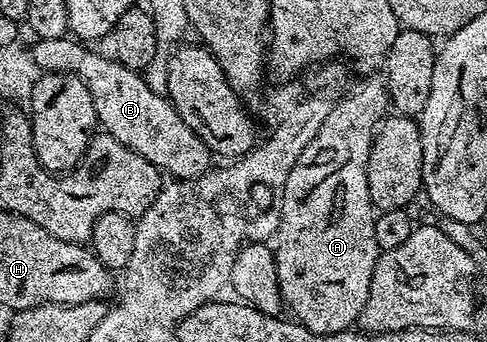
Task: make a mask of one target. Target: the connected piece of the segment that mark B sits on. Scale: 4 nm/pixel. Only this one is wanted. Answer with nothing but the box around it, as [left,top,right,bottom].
[30,36,212,180]

